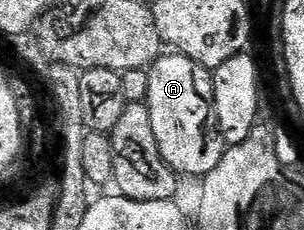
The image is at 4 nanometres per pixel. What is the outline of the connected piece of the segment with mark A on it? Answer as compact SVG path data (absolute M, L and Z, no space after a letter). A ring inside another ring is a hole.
M163 54L159 59L154 60L150 68L146 69L147 74L147 98L146 106L149 110L149 119L153 122L153 134L157 138L157 146L161 150L161 158L165 161L180 177L186 178L186 176L196 176L196 178L202 178L207 175L208 172L213 170L215 161L217 159L216 153L207 152L207 124L209 128L209 121L213 116L213 105L209 99L209 80L200 69L194 64L194 62L188 58L188 56L180 56L178 54Z

